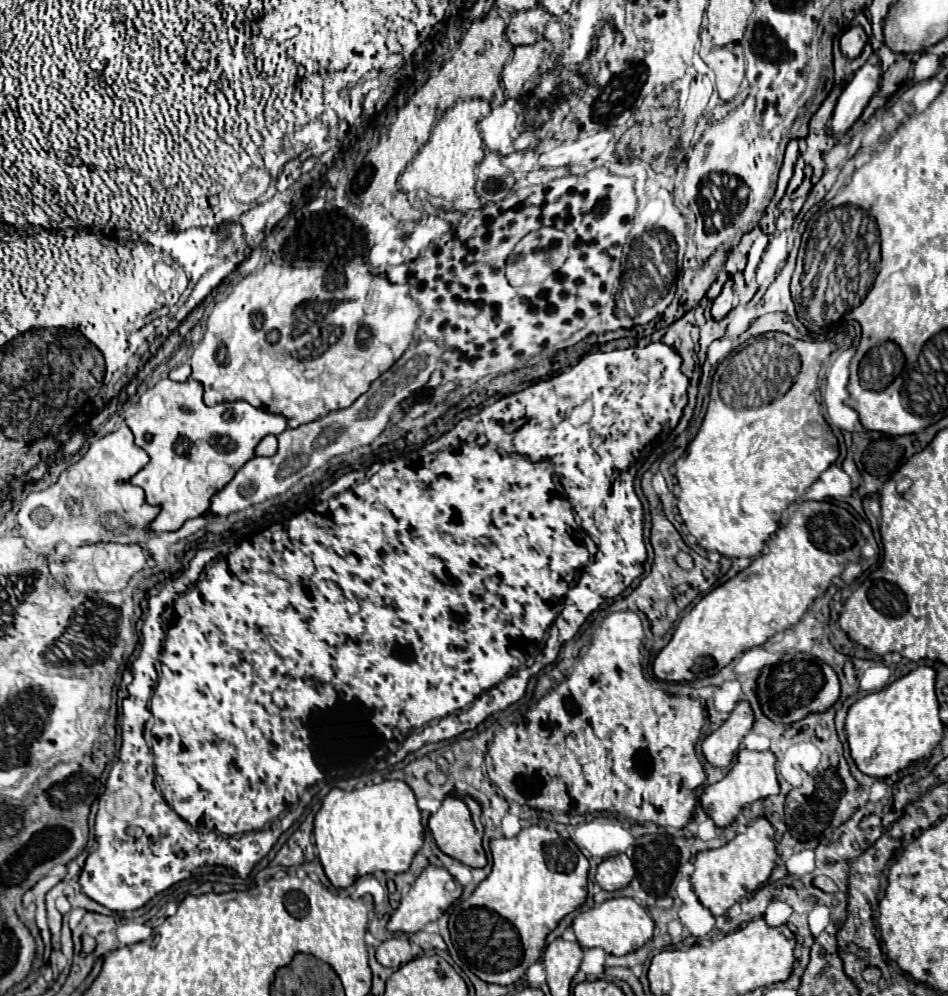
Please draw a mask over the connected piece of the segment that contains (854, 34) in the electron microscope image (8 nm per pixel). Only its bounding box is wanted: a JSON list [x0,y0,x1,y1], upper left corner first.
[839,27,867,59]

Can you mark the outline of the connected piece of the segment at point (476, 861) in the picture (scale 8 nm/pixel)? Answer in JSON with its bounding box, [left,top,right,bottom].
[429,795,487,867]

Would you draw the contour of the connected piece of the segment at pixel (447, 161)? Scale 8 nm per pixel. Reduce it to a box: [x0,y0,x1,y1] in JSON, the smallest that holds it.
[401,99,489,211]

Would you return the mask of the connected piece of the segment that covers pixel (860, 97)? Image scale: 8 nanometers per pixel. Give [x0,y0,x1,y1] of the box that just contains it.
[829,63,881,137]

